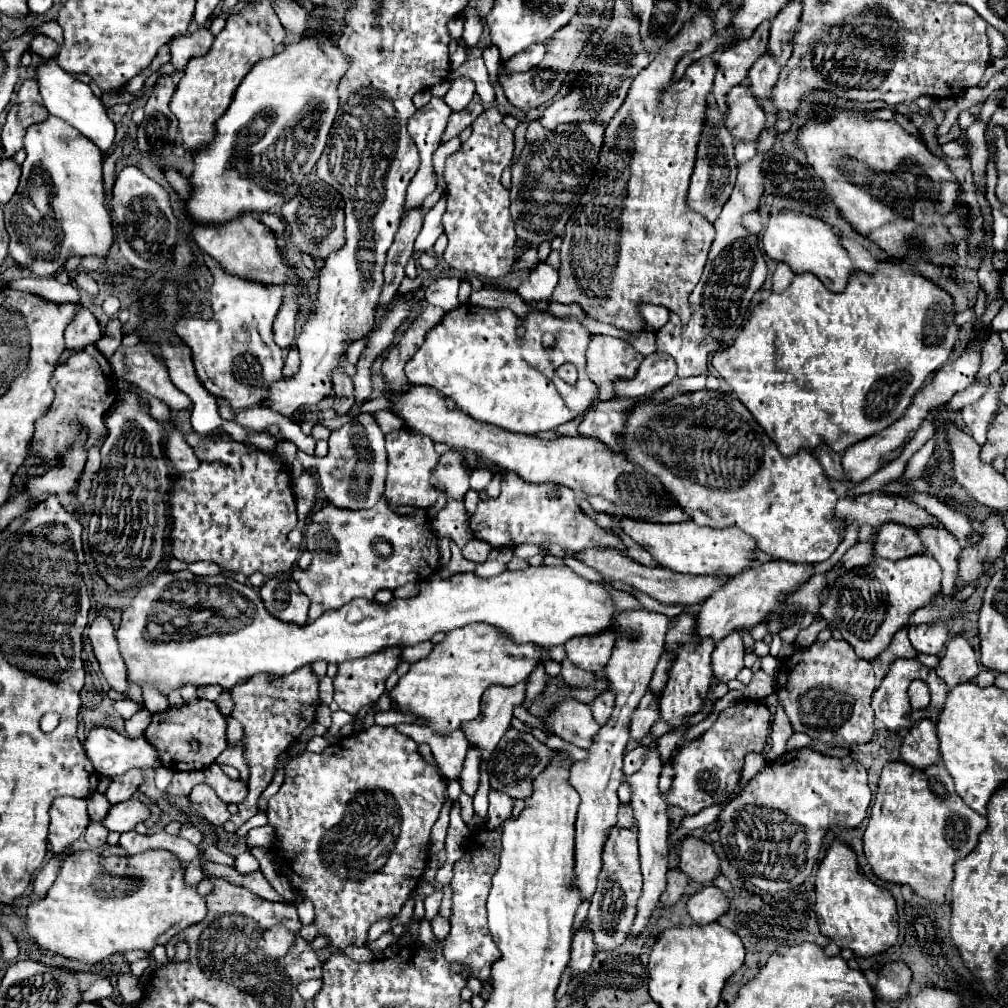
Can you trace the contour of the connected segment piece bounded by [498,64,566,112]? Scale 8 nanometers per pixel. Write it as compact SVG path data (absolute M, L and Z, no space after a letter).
M504 64L498 68L498 84L508 102L524 112L548 104L564 80L566 76L528 76L528 72L508 72Z

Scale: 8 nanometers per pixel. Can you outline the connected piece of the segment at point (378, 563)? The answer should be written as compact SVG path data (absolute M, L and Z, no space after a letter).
M378 502L370 510L342 510L334 504L326 504L312 512L306 522L306 548L312 554L312 564L306 570L296 568L292 572L294 580L300 584L312 604L324 610L340 608L354 598L374 598L382 588L396 590L408 582L420 582L438 570L438 538L428 528L426 510L418 510L418 516L402 516L388 508L386 502Z

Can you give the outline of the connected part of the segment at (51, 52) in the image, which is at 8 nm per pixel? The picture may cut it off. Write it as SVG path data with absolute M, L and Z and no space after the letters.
M36 34L30 42L30 50L40 54L42 58L52 58L52 56L58 56L58 46L52 38L44 36L44 34Z

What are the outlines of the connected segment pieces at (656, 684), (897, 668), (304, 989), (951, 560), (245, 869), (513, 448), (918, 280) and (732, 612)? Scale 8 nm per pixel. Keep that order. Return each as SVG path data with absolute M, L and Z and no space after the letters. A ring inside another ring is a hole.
M662 654L656 670L654 670L654 676L652 676L652 682L650 682L650 690L654 690L656 694L662 692L664 684L666 684L666 668L670 666L670 654Z
M898 658L898 660L890 666L890 670L888 670L888 674L884 676L882 684L880 684L880 686L876 688L876 692L872 694L872 708L874 708L876 720L880 720L888 730L896 732L896 730L900 730L900 728L910 728L910 726L914 726L914 722L918 722L918 720L922 720L922 718L934 720L934 718L938 716L938 710L942 708L946 690L948 690L948 686L936 676L936 672L934 672L932 668L926 668L924 664L920 664L920 662L914 660L914 658L910 658L910 660L908 660L908 658ZM916 678L920 678L920 680L924 680L924 682L928 684L930 696L932 696L930 704L928 704L926 708L922 708L922 710L912 710L912 708L910 708L910 702L908 702L908 694L906 694L910 682L916 680Z
M310 980L310 982L302 982L300 984L300 992L302 992L306 1002L314 998L314 994L318 992L318 986L322 986L322 980Z
M928 524L922 528L914 528L918 538L922 540L926 552L934 556L942 566L942 592L952 594L954 588L954 574L956 574L956 560L962 550L958 538L942 524Z
M248 851L239 854L235 860L235 869L241 874L259 870L259 862Z
M410 384L406 392L386 392L386 398L392 402L392 412L400 416L408 430L442 442L450 448L470 450L478 458L490 460L494 466L516 472L526 482L558 482L570 486L572 490L582 490L584 494L600 494L608 498L614 506L626 508L626 516L646 522L684 522L688 516L676 506L676 502L666 494L662 484L626 460L624 454L610 454L598 440L586 436L558 436L554 440L542 440L528 434L510 434L494 426L482 426L472 418L466 418L454 402L430 386Z
M878 260L876 272L862 272L856 270L850 274L848 286L844 292L830 292L824 282L814 276L814 274L798 274L794 276L792 284L784 290L784 292L772 292L768 296L766 304L760 304L752 318L746 322L746 326L740 330L738 338L734 340L734 344L726 350L718 350L718 354L714 354L712 358L712 366L716 368L716 372L730 384L732 392L744 402L744 406L754 414L754 418L758 420L758 424L766 430L766 434L778 444L780 452L784 456L790 456L792 452L800 450L800 448L816 448L820 444L820 440L826 440L826 444L836 450L836 452L844 452L850 444L856 444L872 434L882 432L886 426L894 424L906 410L906 406L910 404L912 396L922 388L922 384L940 368L944 366L952 352L954 352L954 344L960 336L960 326L954 322L956 310L954 310L954 298L940 288L938 284L934 284L932 280L928 280L922 274L910 272L906 268L902 268L902 262L890 262L890 260Z
M770 560L766 564L746 568L738 576L730 578L716 594L712 594L700 608L698 614L698 634L700 636L712 636L716 642L722 640L722 636L730 634L734 628L752 628L760 622L764 622L774 608L780 606L782 594L792 594L798 588L802 588L810 576L814 574L812 564L792 564L792 562L780 562Z

